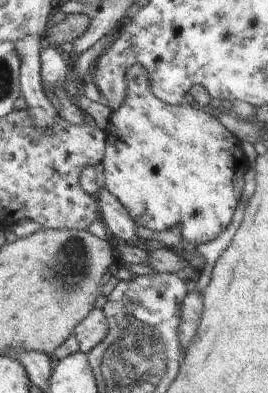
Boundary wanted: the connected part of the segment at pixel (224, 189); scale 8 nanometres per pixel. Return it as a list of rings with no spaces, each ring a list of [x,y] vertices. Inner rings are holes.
[[[135,64],[125,74],[125,82],[127,83],[127,94],[123,99],[123,104],[117,110],[112,111],[110,119],[107,123],[105,152],[102,160],[104,166],[105,175],[105,189],[107,189],[117,200],[120,200],[121,204],[125,206],[129,216],[133,218],[133,222],[137,226],[145,226],[149,230],[155,230],[156,232],[169,231],[174,228],[179,228],[179,232],[183,233],[183,239],[199,246],[199,244],[205,244],[211,240],[214,240],[219,236],[227,226],[231,223],[231,218],[235,213],[235,208],[241,200],[243,193],[243,185],[245,180],[243,176],[249,168],[249,162],[246,156],[243,154],[241,141],[219,122],[219,119],[215,116],[215,112],[207,113],[203,109],[195,106],[194,108],[186,103],[181,105],[171,105],[159,100],[157,96],[153,94],[151,89],[151,80],[149,79],[149,72],[141,66],[141,64]]]

